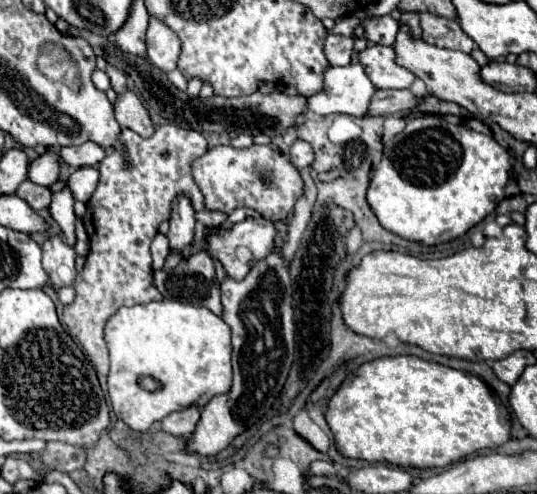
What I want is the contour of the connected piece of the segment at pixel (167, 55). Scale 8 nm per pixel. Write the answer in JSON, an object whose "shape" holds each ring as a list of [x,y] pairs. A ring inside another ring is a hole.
{"shape":[[[151,18],[147,28],[147,56],[163,72],[177,68],[181,42],[177,34],[161,20]]]}

